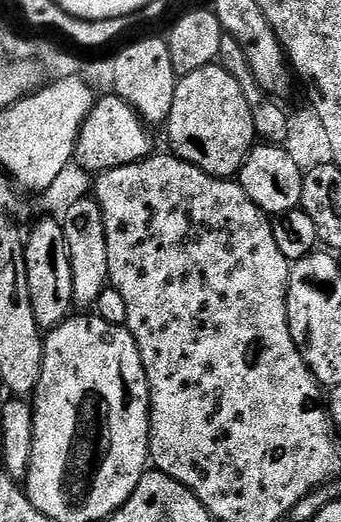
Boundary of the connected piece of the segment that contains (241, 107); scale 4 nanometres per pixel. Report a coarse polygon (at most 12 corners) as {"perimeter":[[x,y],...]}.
{"perimeter":[[218,63],[183,74],[166,122],[181,161],[232,179],[253,102]]}

